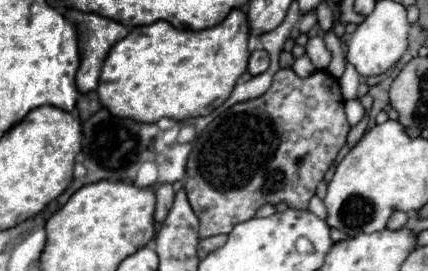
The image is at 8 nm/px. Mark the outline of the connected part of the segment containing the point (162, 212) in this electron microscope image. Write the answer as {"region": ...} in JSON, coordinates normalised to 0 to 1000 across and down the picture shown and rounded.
{"region":[[[379,679],[379,686],[364,701],[364,775],[360,775],[360,812],[364,812],[364,819],[383,819],[393,775],[402,768],[402,745],[407,745],[402,679]]]}

